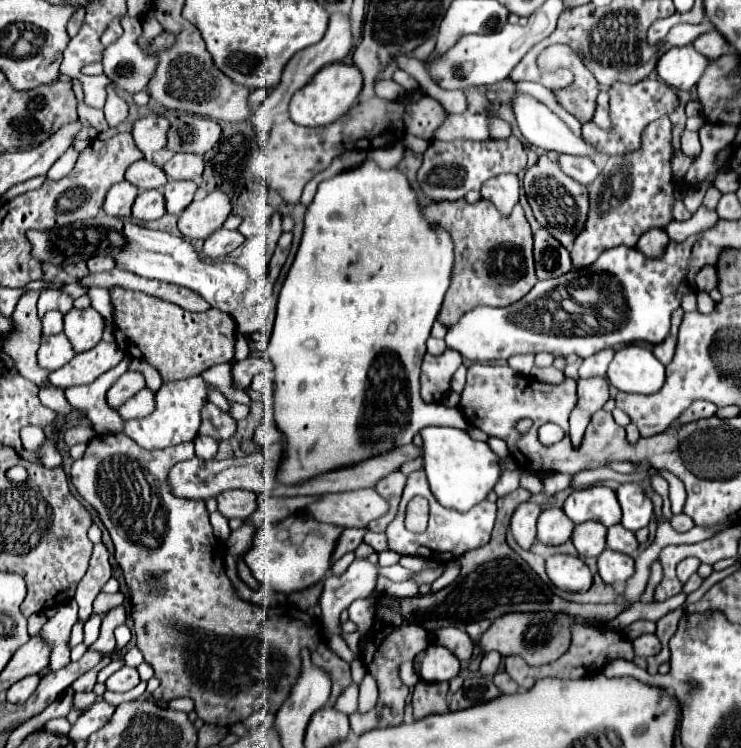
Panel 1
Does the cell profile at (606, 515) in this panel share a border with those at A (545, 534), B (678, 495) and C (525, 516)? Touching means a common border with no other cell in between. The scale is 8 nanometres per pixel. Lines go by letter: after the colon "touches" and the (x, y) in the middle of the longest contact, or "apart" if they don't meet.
A: touches (568, 517)
B: apart
C: apart

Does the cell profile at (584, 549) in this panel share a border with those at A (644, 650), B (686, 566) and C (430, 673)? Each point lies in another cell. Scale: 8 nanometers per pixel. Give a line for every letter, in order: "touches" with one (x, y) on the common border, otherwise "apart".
A: apart
B: apart
C: apart

